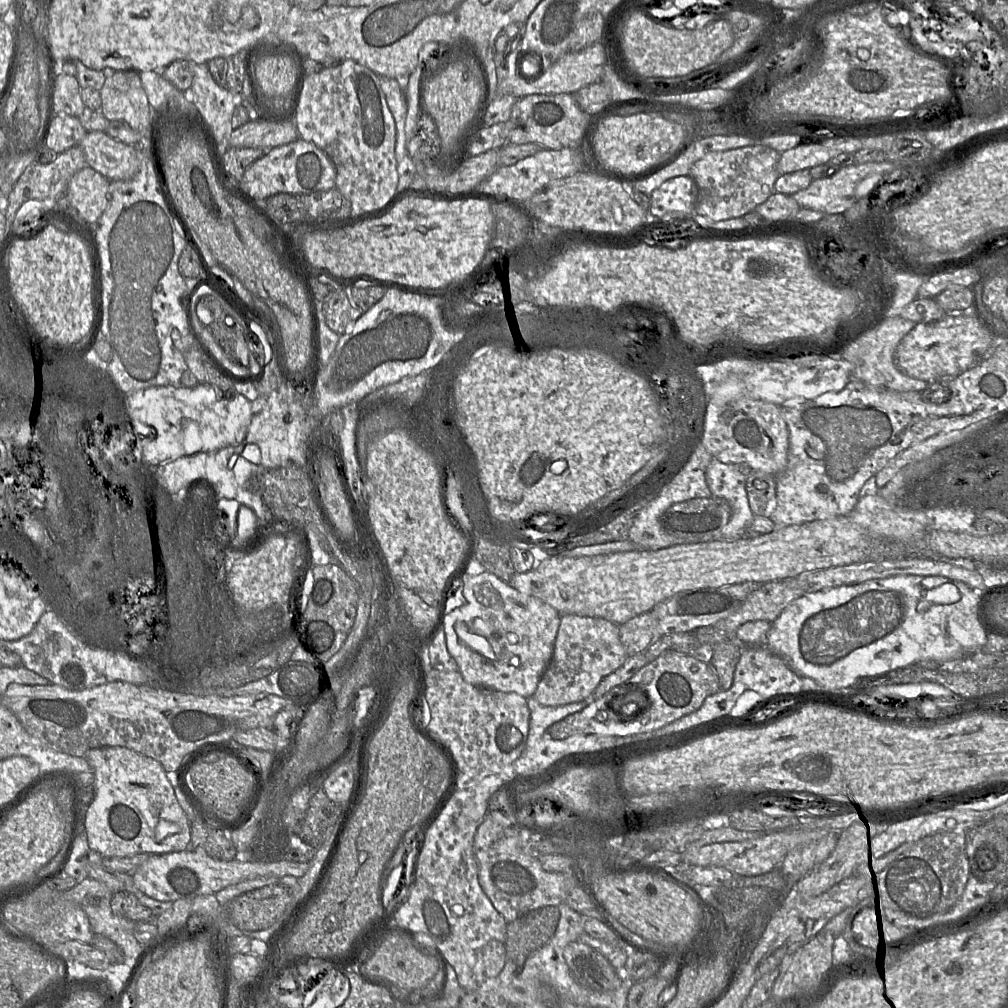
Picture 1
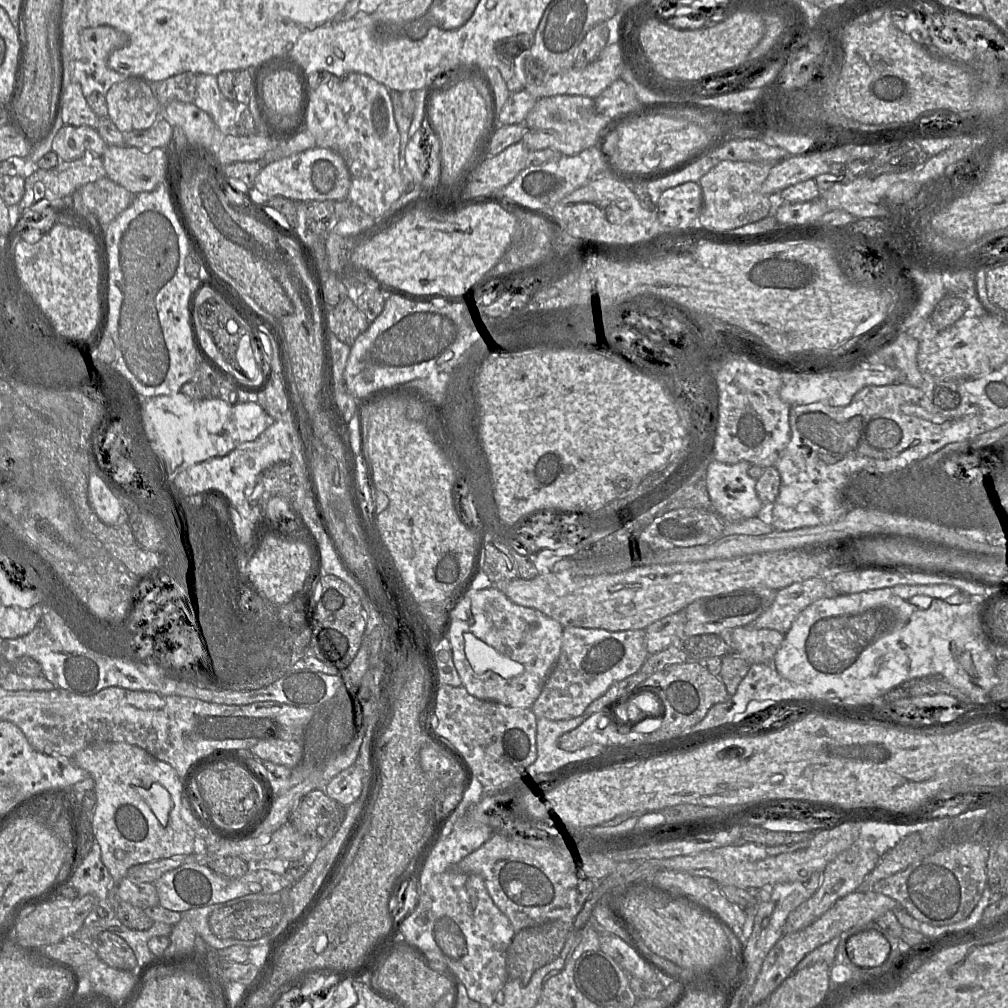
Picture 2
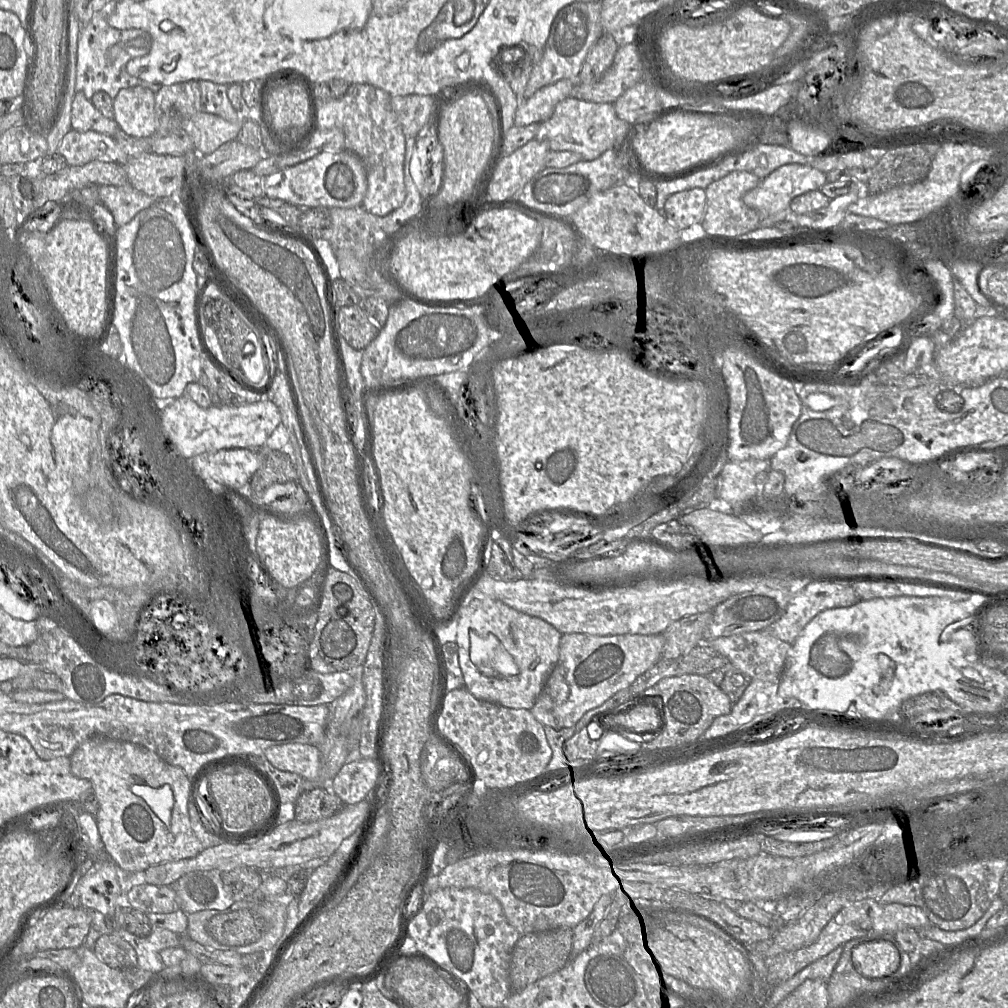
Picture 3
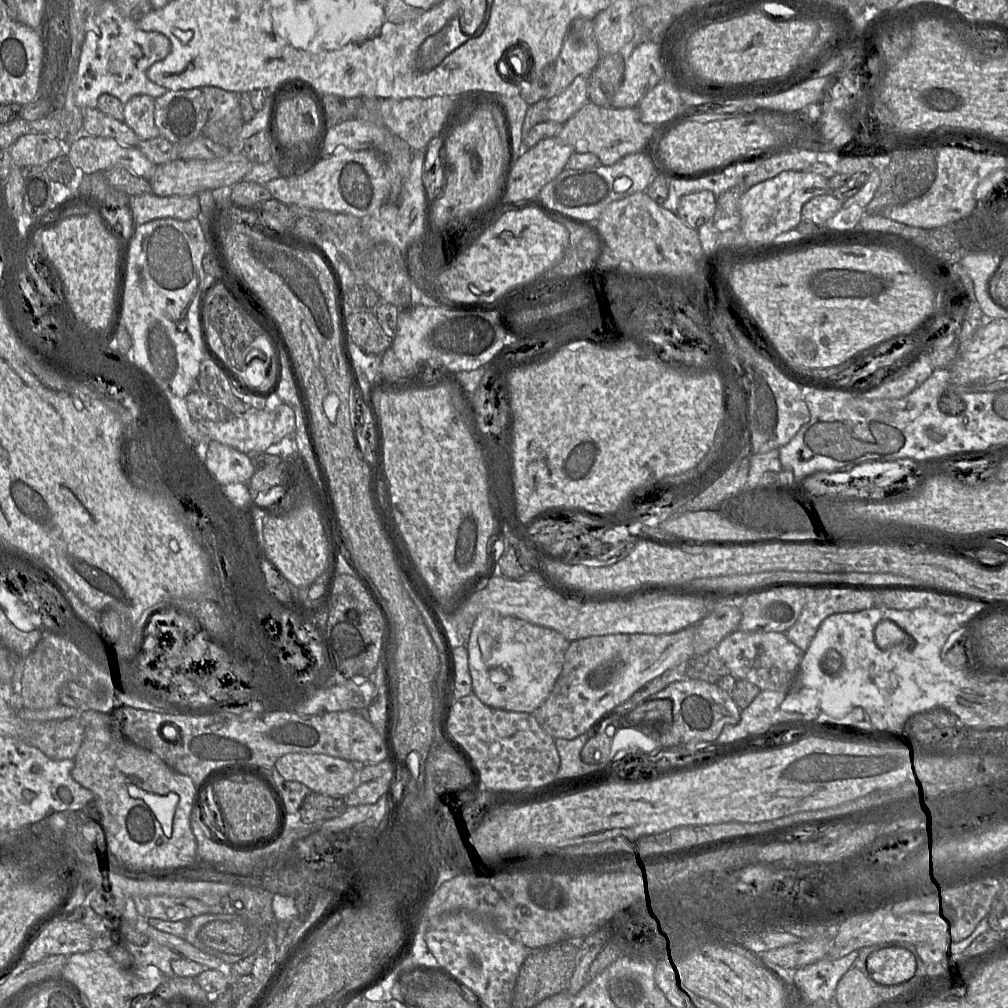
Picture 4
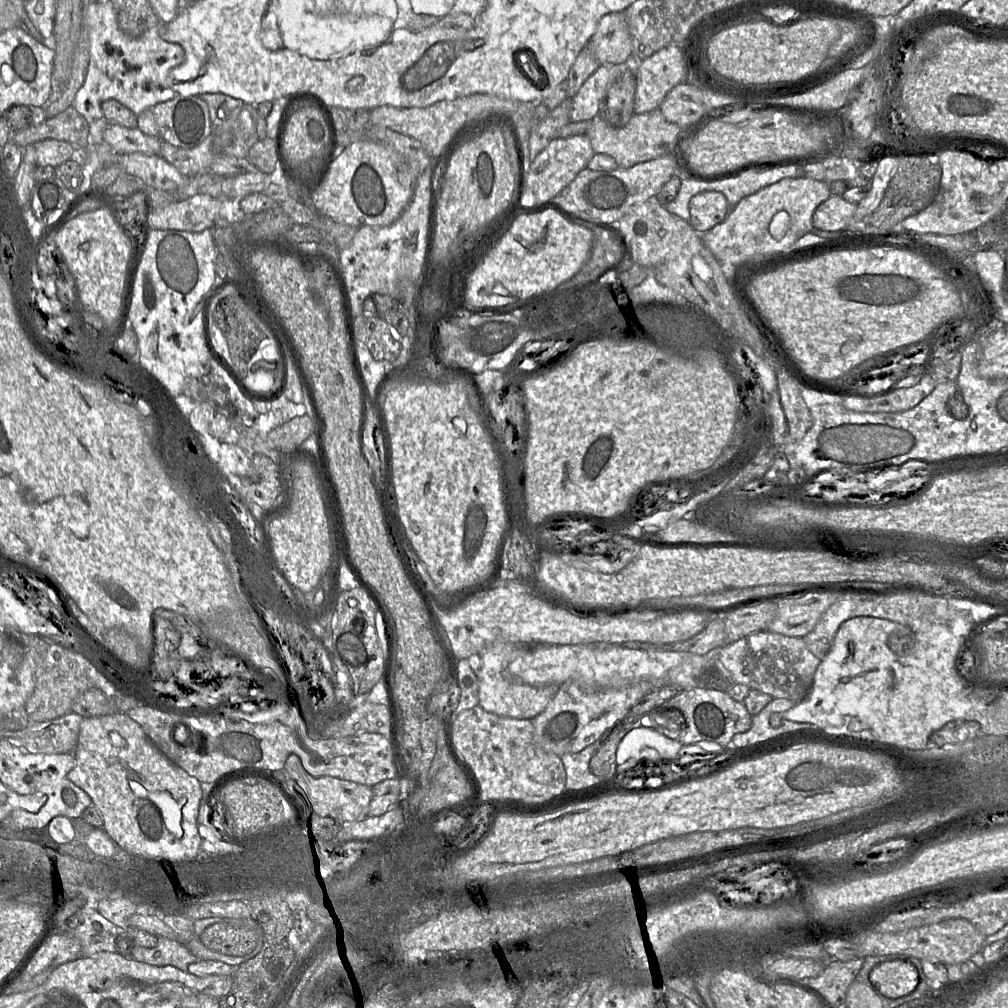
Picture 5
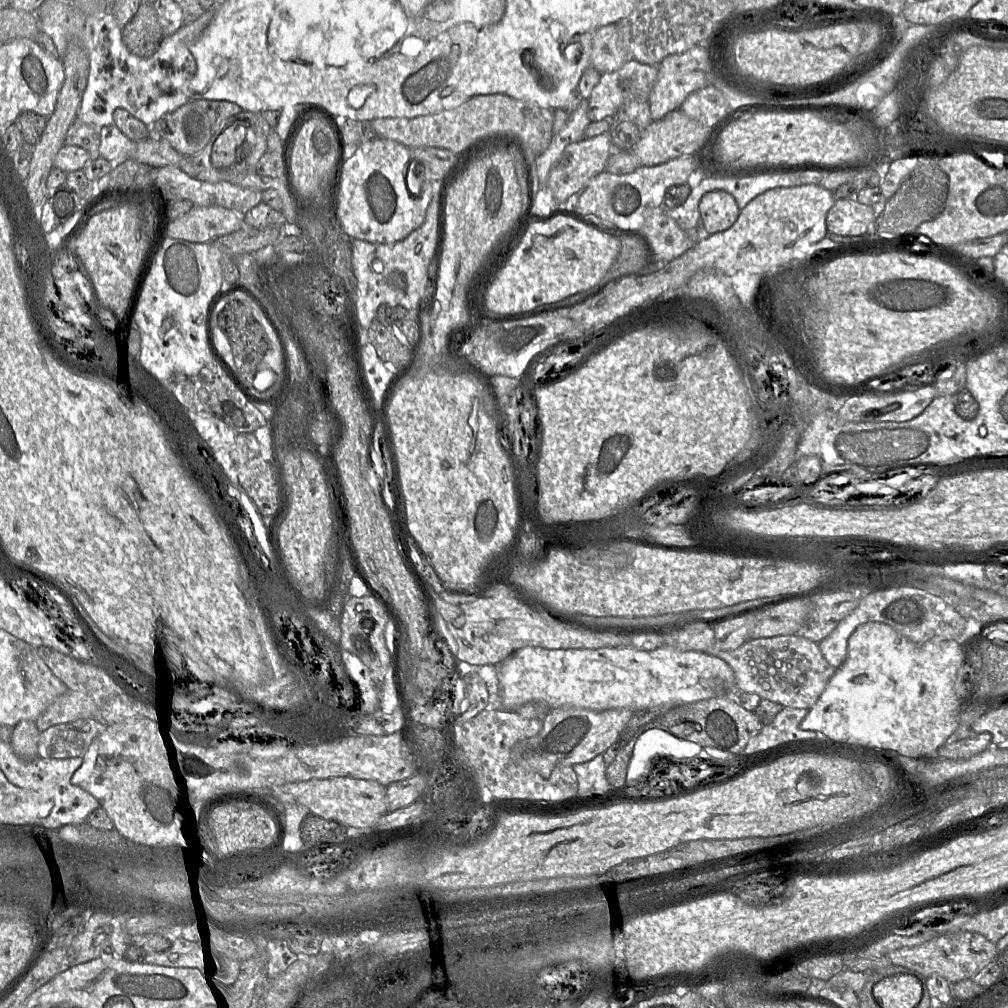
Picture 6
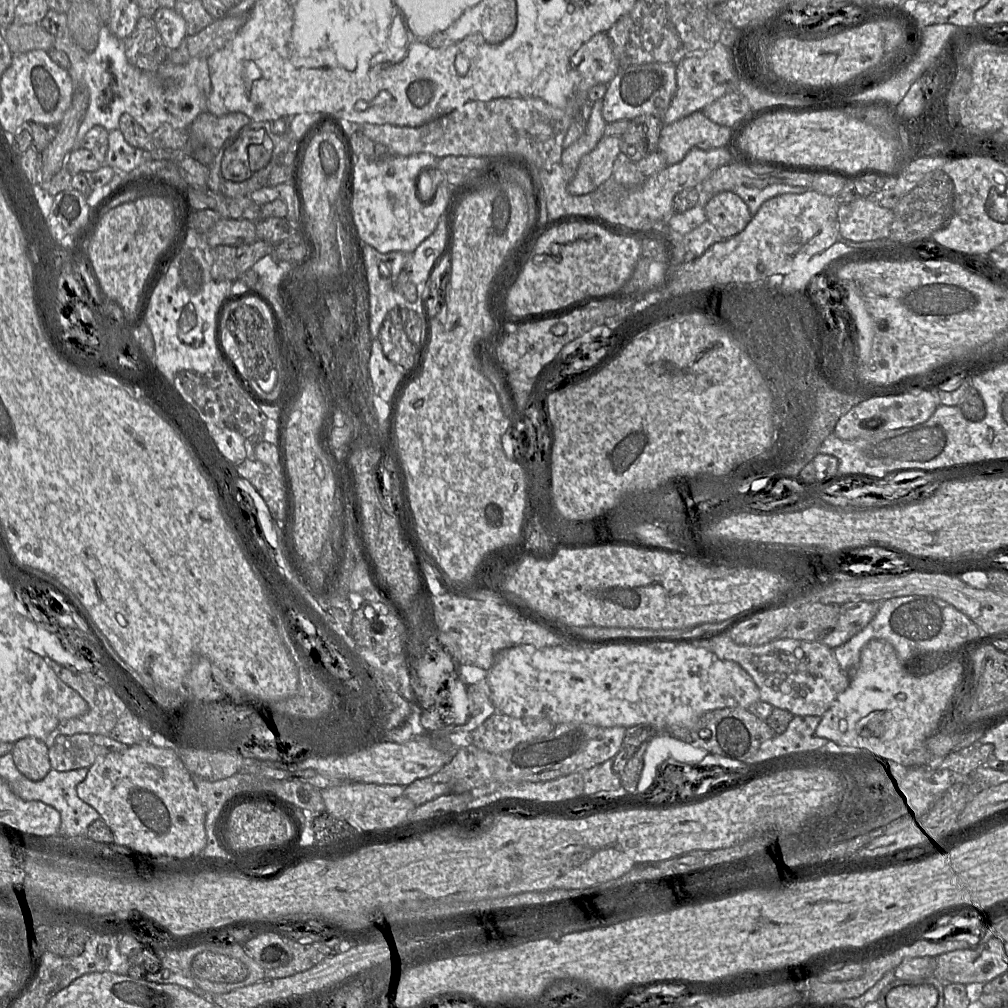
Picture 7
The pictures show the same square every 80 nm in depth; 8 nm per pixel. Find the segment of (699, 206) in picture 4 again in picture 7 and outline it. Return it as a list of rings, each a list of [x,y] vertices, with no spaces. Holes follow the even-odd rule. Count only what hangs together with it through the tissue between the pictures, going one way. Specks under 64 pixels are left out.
[[[730,191],[713,195],[705,205],[705,213],[707,221],[722,238],[729,238],[741,232],[753,216],[745,202]]]

